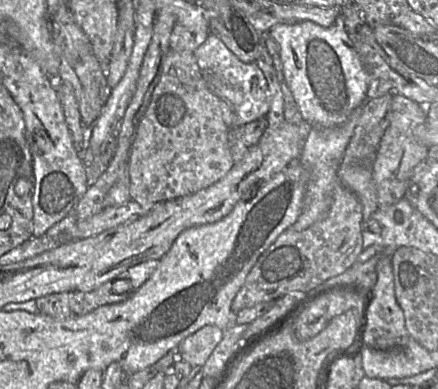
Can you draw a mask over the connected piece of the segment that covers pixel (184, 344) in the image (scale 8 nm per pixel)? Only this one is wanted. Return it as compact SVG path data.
M204 326L181 341L175 350L177 359L191 367L202 367L223 336L224 331L219 327Z

